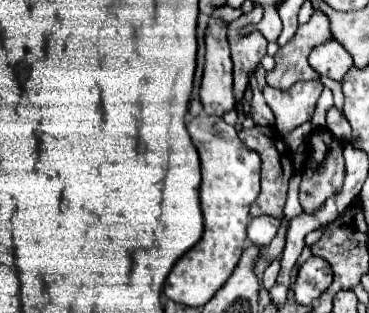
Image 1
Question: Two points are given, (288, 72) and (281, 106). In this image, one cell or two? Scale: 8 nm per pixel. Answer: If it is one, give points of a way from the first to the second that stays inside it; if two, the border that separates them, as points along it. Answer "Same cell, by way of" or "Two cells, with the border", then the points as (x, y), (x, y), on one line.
Two cells, with the border (267, 85), (273, 86), (274, 88), (287, 90), (288, 88), (295, 86), (298, 82), (301, 81), (320, 80)

